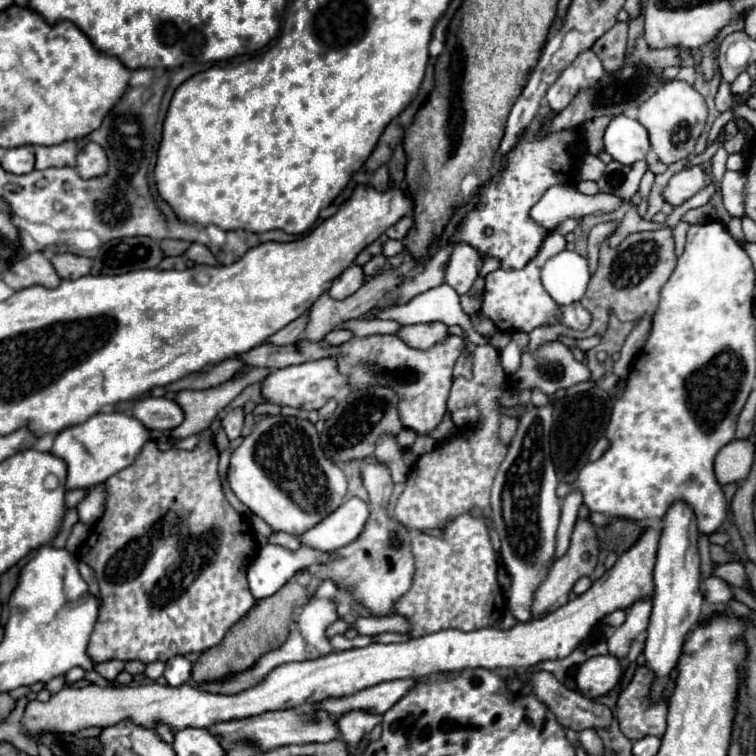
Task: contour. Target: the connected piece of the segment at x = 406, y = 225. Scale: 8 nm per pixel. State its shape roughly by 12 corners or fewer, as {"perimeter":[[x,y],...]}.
{"perimeter":[[402,217],[386,231],[390,239],[404,239],[412,217]]}

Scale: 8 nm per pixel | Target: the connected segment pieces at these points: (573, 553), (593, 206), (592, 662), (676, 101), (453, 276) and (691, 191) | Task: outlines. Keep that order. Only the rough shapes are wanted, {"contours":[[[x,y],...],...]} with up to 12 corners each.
{"contours":[[[578,521],[566,555],[534,593],[532,619],[566,605],[584,569],[594,569],[598,539]],[[570,183],[544,191],[530,217],[546,231],[566,219],[608,213],[616,195],[588,197]],[[596,655],[574,681],[584,697],[606,695],[620,681],[614,655]],[[664,83],[638,107],[652,151],[666,165],[688,159],[704,131],[702,95]],[[454,243],[446,283],[458,295],[470,291],[480,269],[478,251]],[[700,167],[676,173],[662,191],[664,201],[678,207],[700,191]]]}

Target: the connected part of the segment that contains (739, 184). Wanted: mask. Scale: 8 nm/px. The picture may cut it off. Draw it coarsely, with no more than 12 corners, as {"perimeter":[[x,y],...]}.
{"perimeter":[[726,171],[720,183],[724,209],[744,217],[746,173]]}

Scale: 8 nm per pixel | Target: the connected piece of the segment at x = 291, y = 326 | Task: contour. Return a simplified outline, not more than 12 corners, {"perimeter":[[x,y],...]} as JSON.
{"perimeter":[[308,313],[288,323],[266,339],[276,347],[296,343],[308,321]]}

